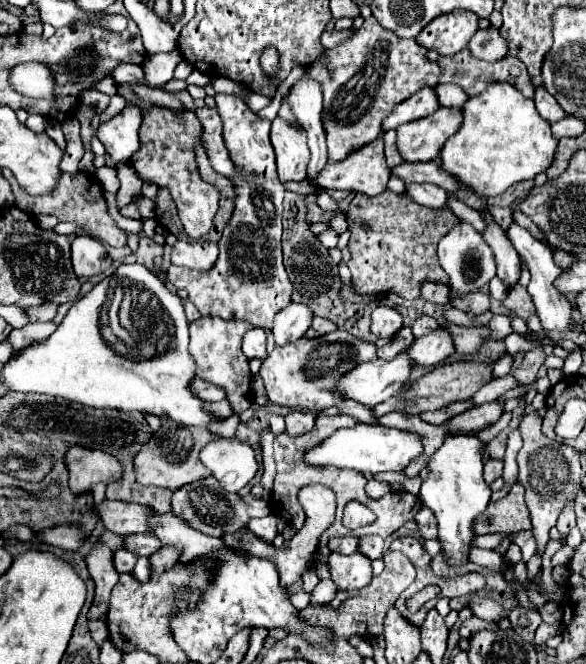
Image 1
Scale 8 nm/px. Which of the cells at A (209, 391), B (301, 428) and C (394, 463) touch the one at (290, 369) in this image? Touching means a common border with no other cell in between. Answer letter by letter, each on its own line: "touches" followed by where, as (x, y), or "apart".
A: apart
B: touches (308, 410)
C: touches (367, 424)

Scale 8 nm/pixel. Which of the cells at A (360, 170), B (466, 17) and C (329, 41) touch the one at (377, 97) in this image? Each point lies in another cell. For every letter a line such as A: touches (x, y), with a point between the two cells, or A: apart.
A: touches (354, 149)
B: touches (421, 44)
C: touches (344, 41)

